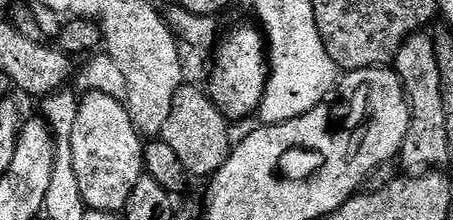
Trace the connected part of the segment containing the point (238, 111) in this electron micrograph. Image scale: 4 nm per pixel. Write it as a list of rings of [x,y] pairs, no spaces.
[[[252,27],[233,28],[229,32],[229,37],[226,40],[224,37],[216,45],[217,61],[213,64],[213,77],[207,85],[213,103],[233,122],[251,115],[252,112],[254,115],[260,109],[269,77],[269,57],[265,37],[260,27]]]

